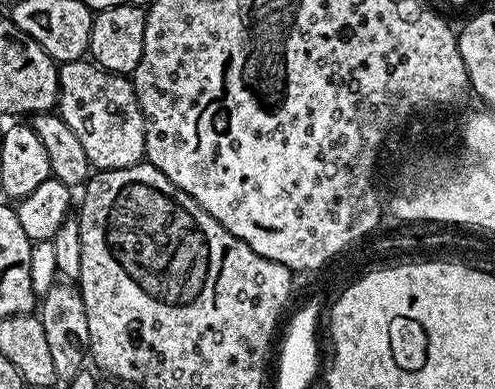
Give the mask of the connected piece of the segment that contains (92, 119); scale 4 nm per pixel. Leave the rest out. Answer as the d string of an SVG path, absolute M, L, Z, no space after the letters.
M92 60L60 63L57 75L61 93L57 96L57 106L62 120L79 136L79 141L87 152L87 160L94 171L118 170L138 165L145 158L145 117L139 108L132 81L124 74L112 74Z

